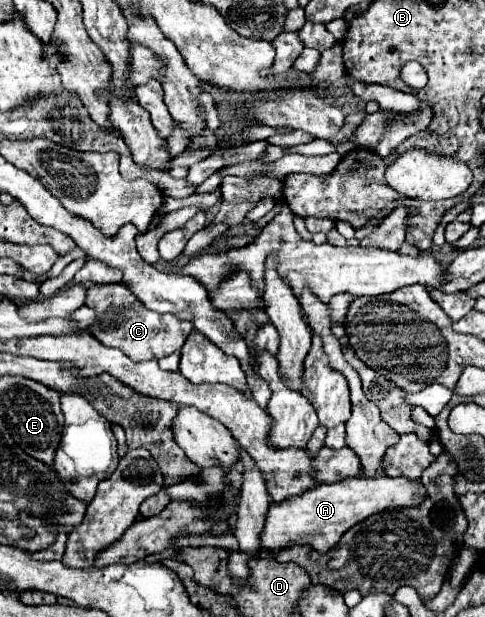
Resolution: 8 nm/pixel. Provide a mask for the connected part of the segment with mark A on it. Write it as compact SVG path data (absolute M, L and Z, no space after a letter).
M347 477L331 485L321 483L307 495L299 495L287 503L271 505L267 523L263 527L261 549L271 555L273 551L279 551L291 543L309 543L317 551L327 553L355 523L387 509L417 507L423 503L423 499L427 499L427 489L421 485L421 481L409 481L405 477Z

